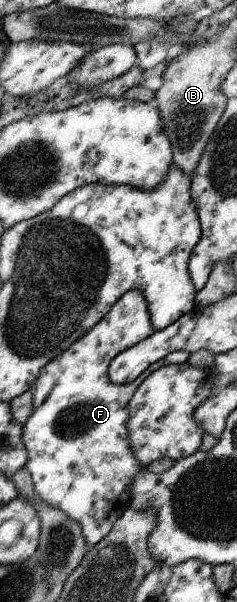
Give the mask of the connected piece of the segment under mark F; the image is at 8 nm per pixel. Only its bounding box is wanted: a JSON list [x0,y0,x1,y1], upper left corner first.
[24,290,155,548]

